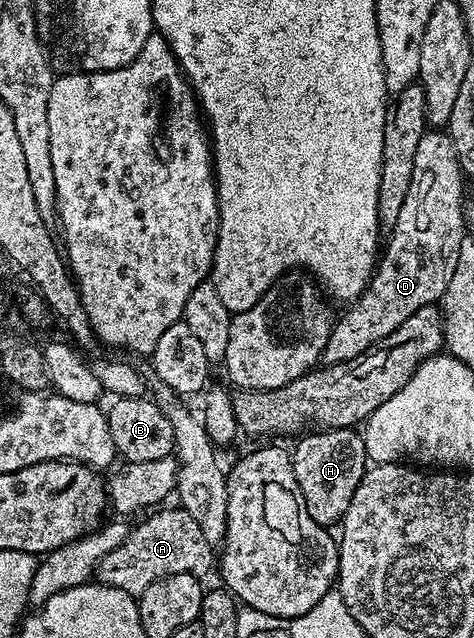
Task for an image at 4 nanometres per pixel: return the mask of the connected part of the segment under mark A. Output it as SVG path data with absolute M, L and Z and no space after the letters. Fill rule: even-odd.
M183 508L176 510L157 509L149 513L148 519L128 531L128 538L114 552L106 552L96 565L95 581L101 586L122 588L122 592L139 596L159 578L175 574L204 576L212 566L214 547L202 536L202 528ZM152 514L152 515L151 515Z

